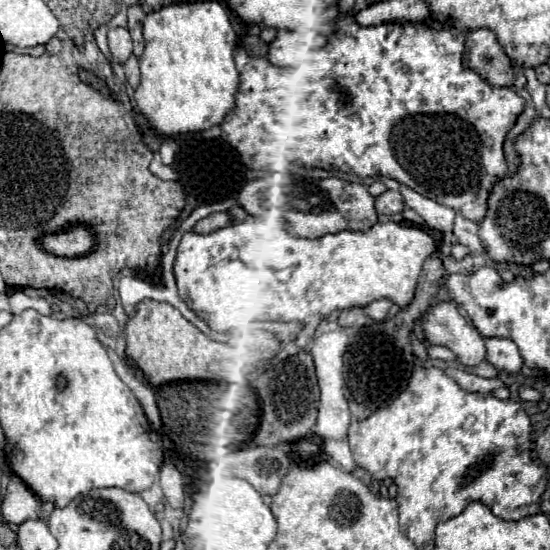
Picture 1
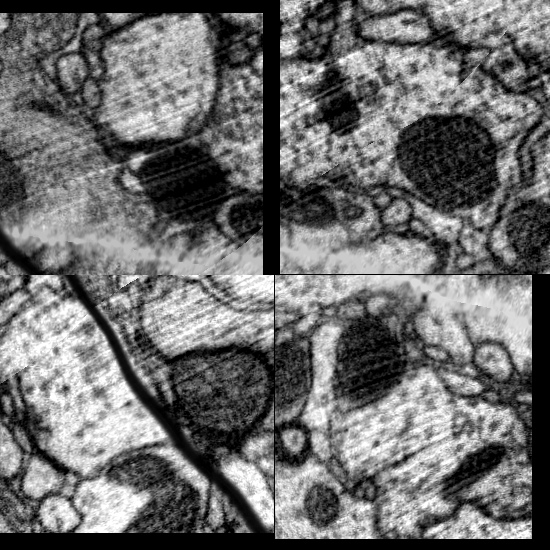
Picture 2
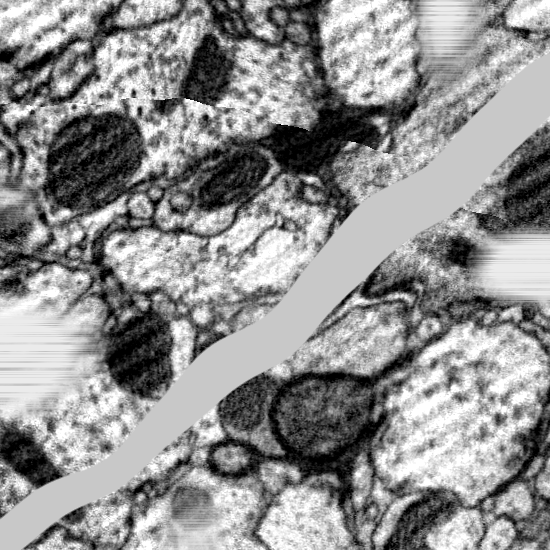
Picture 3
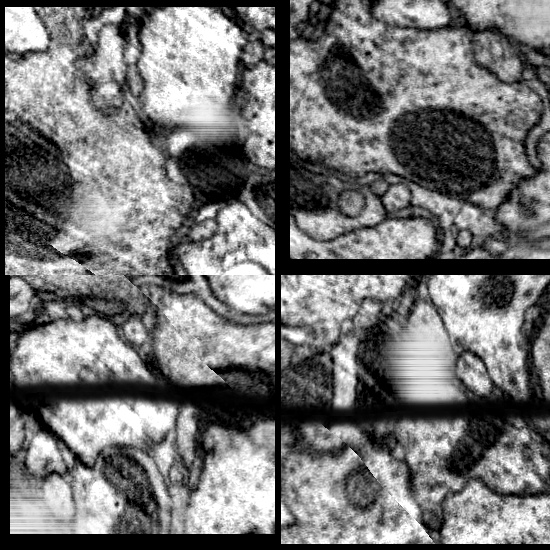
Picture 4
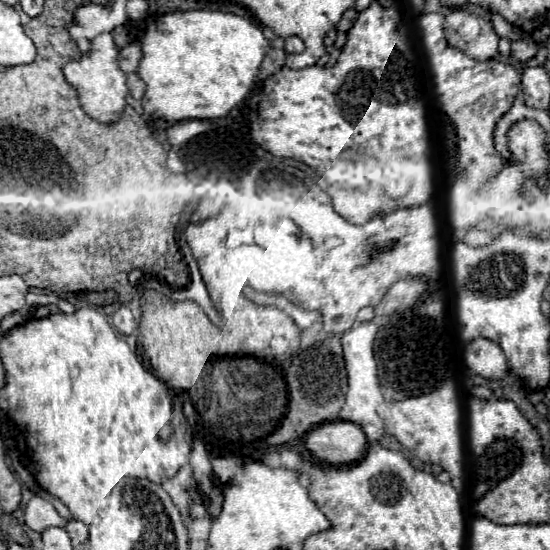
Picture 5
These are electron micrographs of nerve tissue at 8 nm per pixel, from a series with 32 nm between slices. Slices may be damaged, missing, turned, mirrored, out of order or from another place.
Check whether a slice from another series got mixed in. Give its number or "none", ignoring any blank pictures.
none

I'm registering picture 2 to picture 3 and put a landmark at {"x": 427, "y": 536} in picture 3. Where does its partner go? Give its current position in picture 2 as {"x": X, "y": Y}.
{"x": 145, "y": 493}

